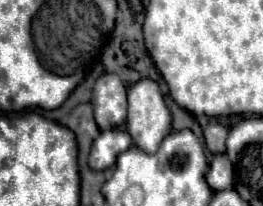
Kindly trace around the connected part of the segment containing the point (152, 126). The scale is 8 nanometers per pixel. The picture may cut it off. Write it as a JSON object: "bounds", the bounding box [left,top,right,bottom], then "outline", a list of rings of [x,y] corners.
{"bounds":[126,78,170,150],"outline":[[[144,78],[128,88],[126,128],[140,150],[158,150],[162,138],[170,132],[170,122],[170,110],[154,80]]]}

